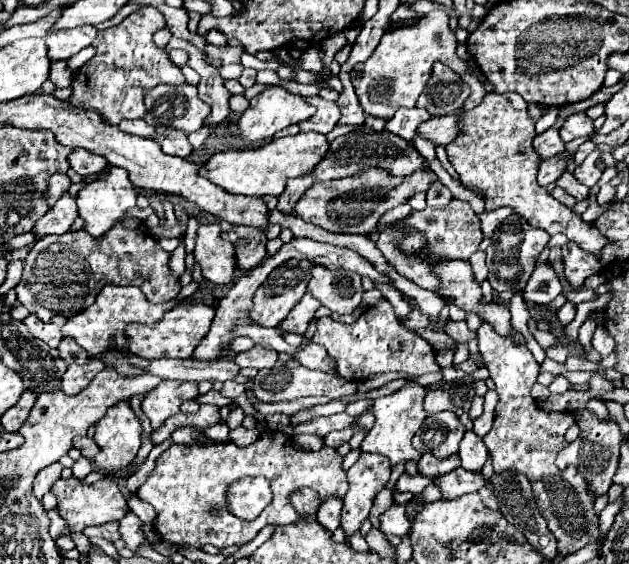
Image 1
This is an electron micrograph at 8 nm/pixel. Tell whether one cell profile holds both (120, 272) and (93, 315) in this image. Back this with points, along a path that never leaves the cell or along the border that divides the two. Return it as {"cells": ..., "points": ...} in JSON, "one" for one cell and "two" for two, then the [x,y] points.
{"cells":"two","points":[[67,319],[91,306],[95,302],[100,290],[106,284],[121,287],[137,286],[152,304],[165,304],[175,300]]}

